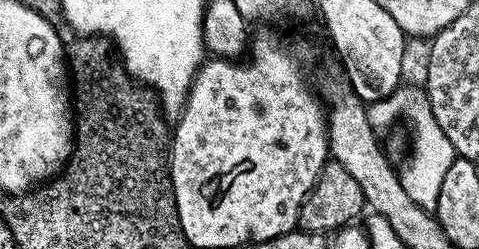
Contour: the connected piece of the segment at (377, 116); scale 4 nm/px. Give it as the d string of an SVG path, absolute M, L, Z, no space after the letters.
M404 84L389 98L383 98L382 101L368 106L368 119L377 128L390 125L399 114L408 121L408 126L412 129L412 144L410 140L410 149L406 154L408 163L404 170L399 171L400 183L402 188L406 188L406 196L410 196L414 204L429 212L435 211L438 188L442 188L442 176L446 176L450 164L458 157L456 149L450 144L450 140L446 140L446 132L438 128L438 120L434 120L432 105L423 89L415 90L414 87Z

